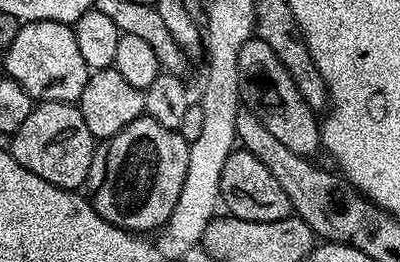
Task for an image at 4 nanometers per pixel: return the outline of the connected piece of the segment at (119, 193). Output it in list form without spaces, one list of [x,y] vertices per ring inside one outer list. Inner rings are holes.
[[[145,116],[132,120],[128,128],[105,139],[94,151],[94,159],[85,184],[92,208],[101,218],[108,220],[108,224],[119,226],[122,230],[146,232],[142,230],[157,231],[165,227],[178,203],[180,188],[184,188],[189,155],[190,144],[178,131],[164,128],[164,124],[156,124],[156,120]]]

